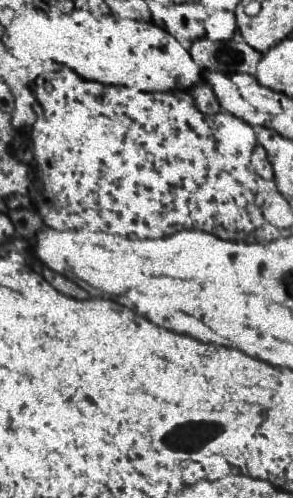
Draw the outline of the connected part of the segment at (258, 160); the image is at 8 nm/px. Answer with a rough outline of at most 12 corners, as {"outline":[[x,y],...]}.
{"outline":[[262,146],[252,154],[252,166],[264,180],[274,180],[272,164]]}

